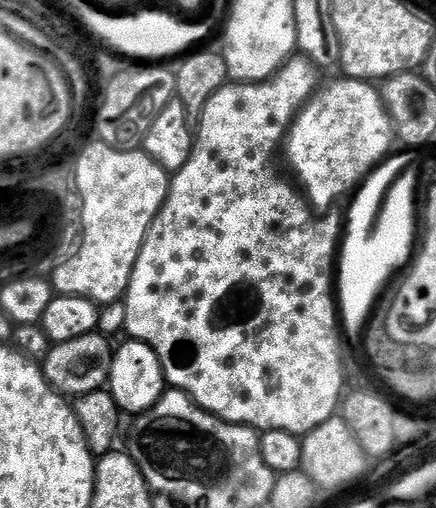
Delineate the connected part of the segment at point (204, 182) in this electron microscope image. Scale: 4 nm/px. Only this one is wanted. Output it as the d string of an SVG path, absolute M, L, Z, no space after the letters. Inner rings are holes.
M293 58L270 79L261 80L259 84L229 82L218 89L214 98L210 98L210 102L206 102L206 110L202 110L194 132L190 158L186 166L182 166L182 170L171 177L168 197L142 242L138 262L134 266L127 293L122 301L125 312L123 331L131 339L150 346L150 350L158 354L165 381L175 391L185 392L199 408L204 408L220 420L231 424L244 424L247 428L265 432L286 430L301 438L322 426L322 422L337 415L342 403L342 393L345 391L344 364L340 361L342 324L338 319L337 293L334 291L334 273L337 271L342 228L340 224L323 224L322 221L315 220L307 199L295 187L292 189L286 181L272 176L268 167L272 164L272 151L281 147L296 113L307 104L309 96L317 91L316 75L318 72L311 60Z

